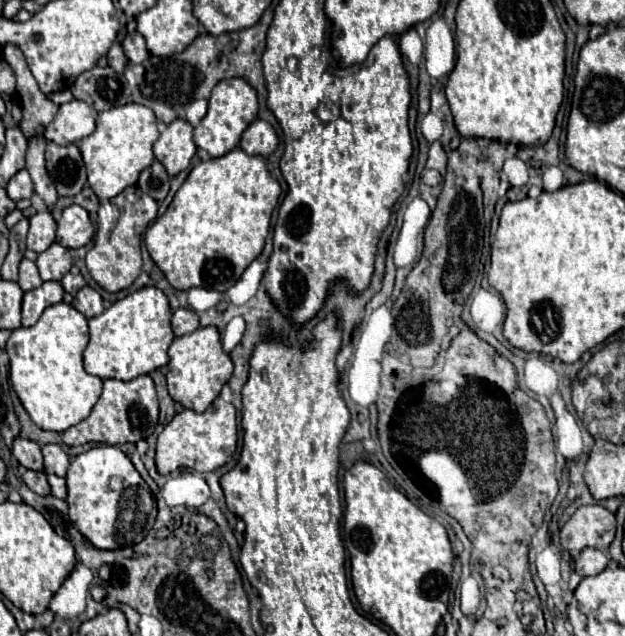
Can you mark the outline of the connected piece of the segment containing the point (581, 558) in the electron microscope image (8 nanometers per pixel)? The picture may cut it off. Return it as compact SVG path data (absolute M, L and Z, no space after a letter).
M584 549L574 561L574 569L580 577L598 575L606 567L608 567L608 555L602 553L600 549Z

